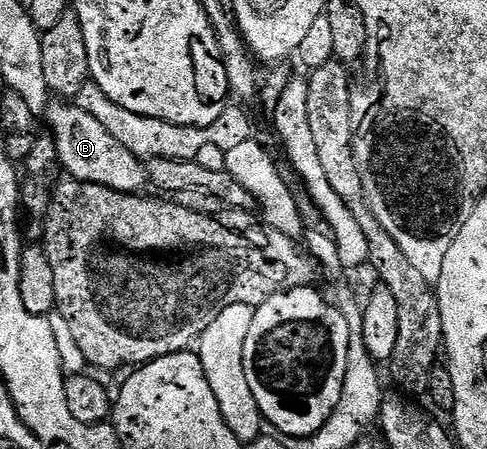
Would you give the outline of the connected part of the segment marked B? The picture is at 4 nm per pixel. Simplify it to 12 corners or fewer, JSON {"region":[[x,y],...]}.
{"region":[[52,100],[50,136],[77,181],[139,193],[145,165],[82,104]]}

